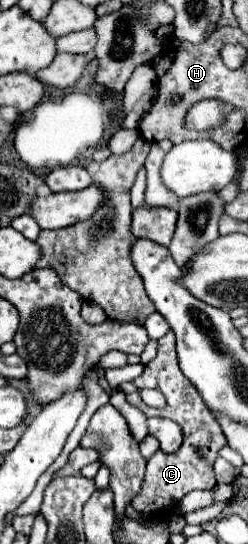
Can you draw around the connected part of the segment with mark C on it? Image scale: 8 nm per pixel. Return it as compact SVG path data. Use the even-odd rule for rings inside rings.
M168 332L166 336L162 336L158 340L158 356L152 362L148 362L142 376L138 376L134 380L138 390L142 390L142 388L160 390L166 396L166 406L164 408L150 408L142 402L138 392L128 394L128 402L134 404L136 408L140 408L146 416L170 418L184 428L184 444L180 446L178 452L174 452L174 454L156 452L148 460L148 470L146 470L146 476L144 476L144 484L142 484L142 490L138 492L138 496L136 496L136 512L148 514L148 516L160 516L160 514L172 512L178 506L178 502L184 498L184 494L188 494L192 490L214 488L216 478L214 478L212 464L218 456L218 450L222 446L226 446L226 438L222 434L220 424L216 422L212 412L202 402L196 388L186 380L186 376L178 368L174 344L176 344L174 332Z

